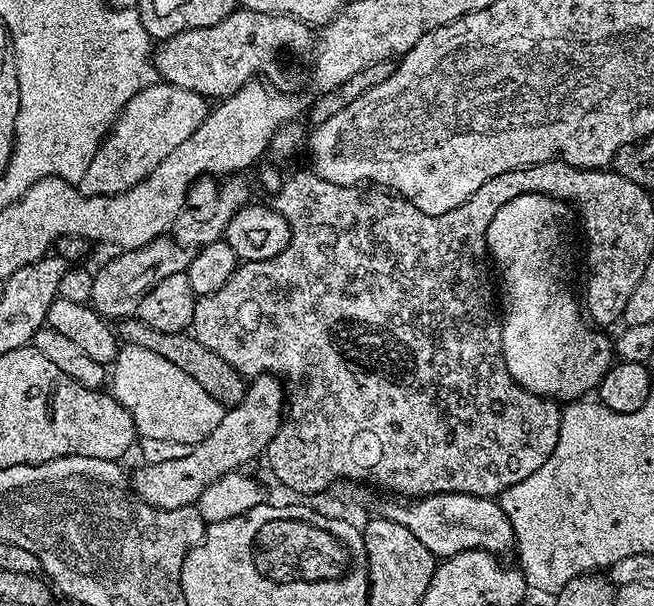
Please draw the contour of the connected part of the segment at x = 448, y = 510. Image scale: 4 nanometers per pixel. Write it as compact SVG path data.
M443 492L444 500L432 500L429 496L417 499L402 515L403 523L411 527L414 538L426 546L433 556L443 558L466 550L481 548L484 552L501 554L513 547L512 526L506 514L500 516L497 508L492 508L495 499L489 504L480 504L480 496L464 500L464 492Z

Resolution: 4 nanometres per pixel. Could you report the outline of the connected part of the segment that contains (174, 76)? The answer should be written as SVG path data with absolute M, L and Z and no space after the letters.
M237 10L218 26L186 30L182 34L159 41L154 48L157 75L165 84L194 90L205 98L233 96L253 79L271 60L277 60L275 87L288 90L300 76L296 59L313 51L314 32L304 21L293 16Z

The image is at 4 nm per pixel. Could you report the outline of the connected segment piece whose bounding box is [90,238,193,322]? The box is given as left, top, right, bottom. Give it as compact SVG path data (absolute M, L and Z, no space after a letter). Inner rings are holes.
M168 239L151 240L141 248L121 251L121 256L116 256L113 260L106 261L100 269L95 269L92 277L94 290L90 301L91 307L112 322L116 322L116 319L119 321L121 318L135 317L140 311L144 295L158 282L162 282L162 278L170 278L170 274L187 272L193 253L179 239Z

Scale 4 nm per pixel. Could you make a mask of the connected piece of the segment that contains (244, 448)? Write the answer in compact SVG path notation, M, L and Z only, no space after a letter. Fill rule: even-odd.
M261 374L247 385L246 393L235 406L225 411L222 422L210 430L210 434L199 444L193 444L182 454L182 458L170 458L170 462L141 463L136 473L131 473L130 488L139 499L151 508L191 508L210 486L227 472L243 469L244 464L265 455L268 444L278 434L285 419L284 404L280 401L280 388L268 374Z

